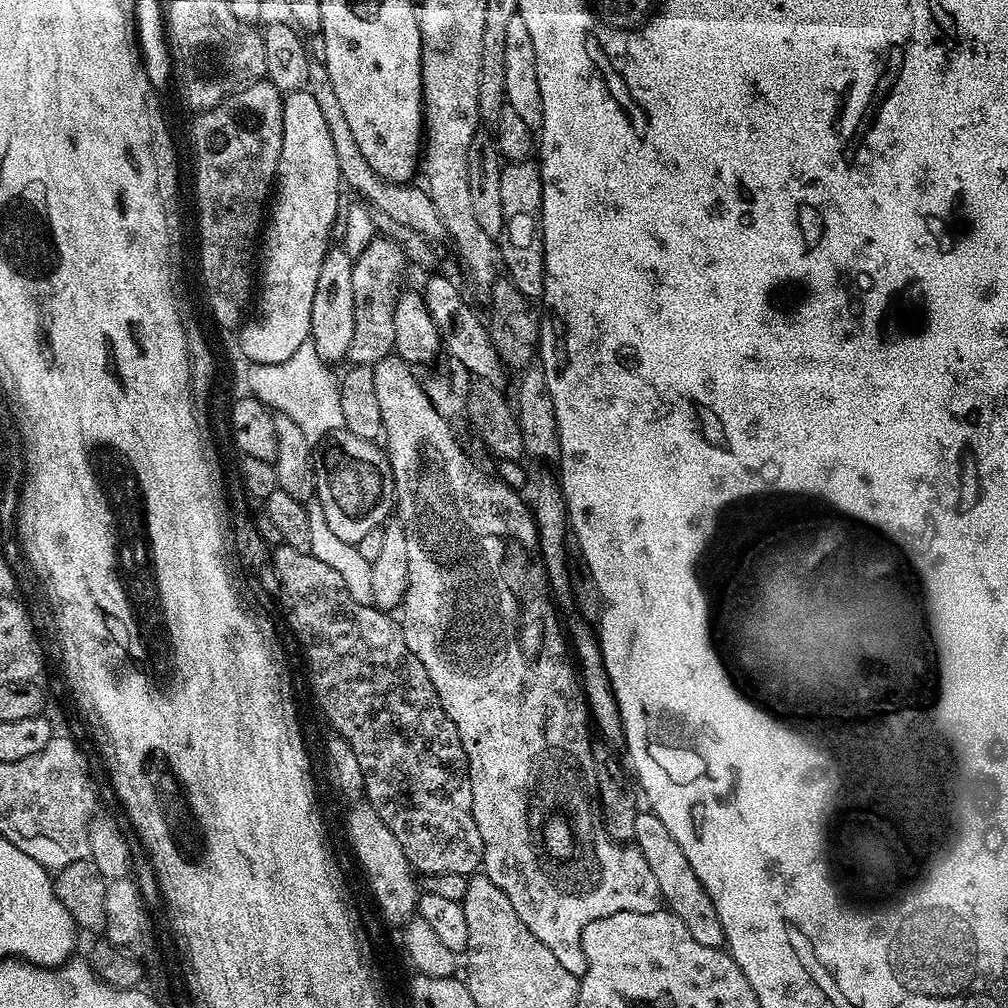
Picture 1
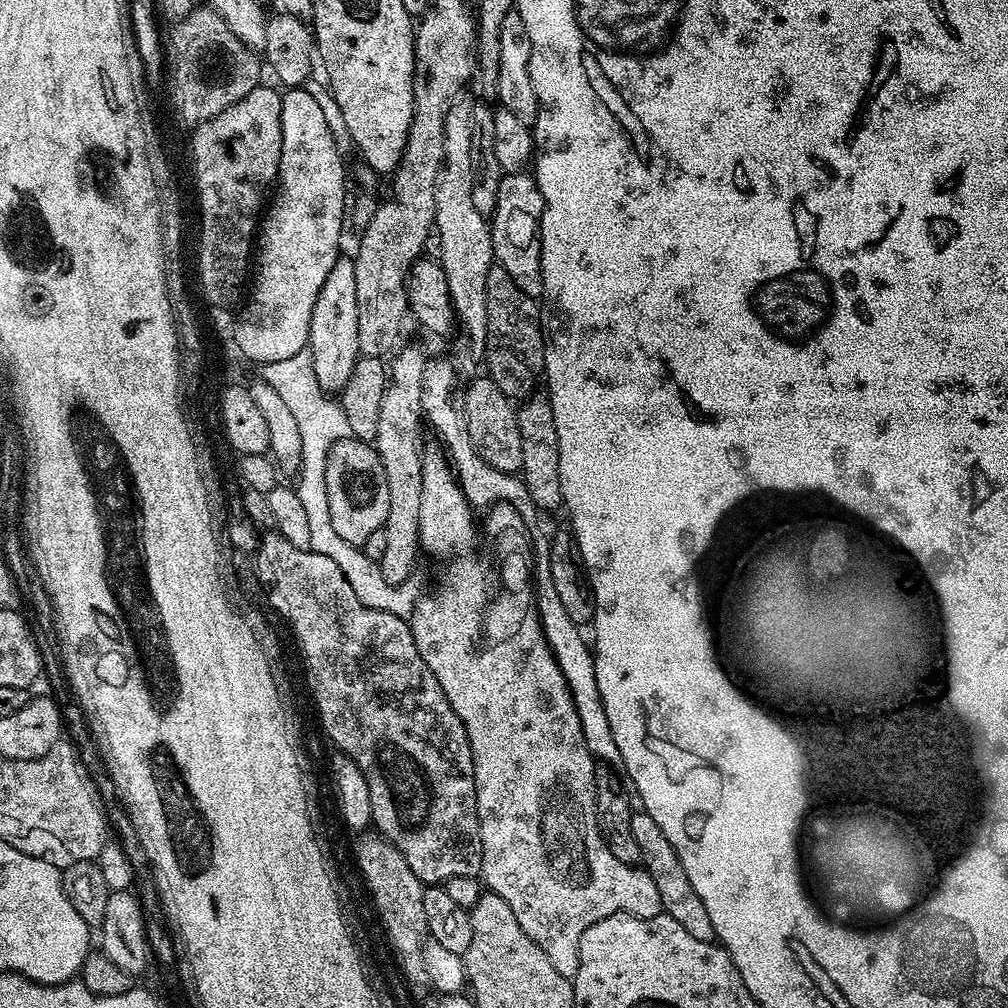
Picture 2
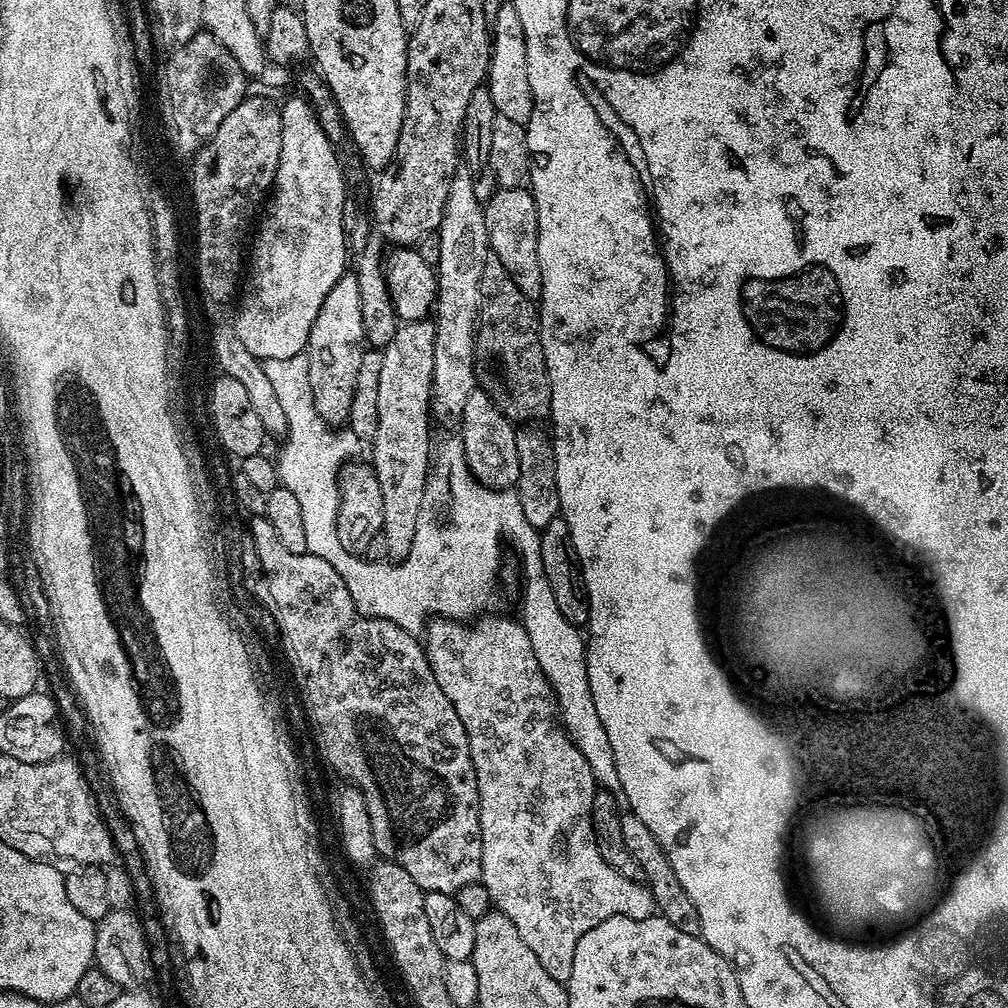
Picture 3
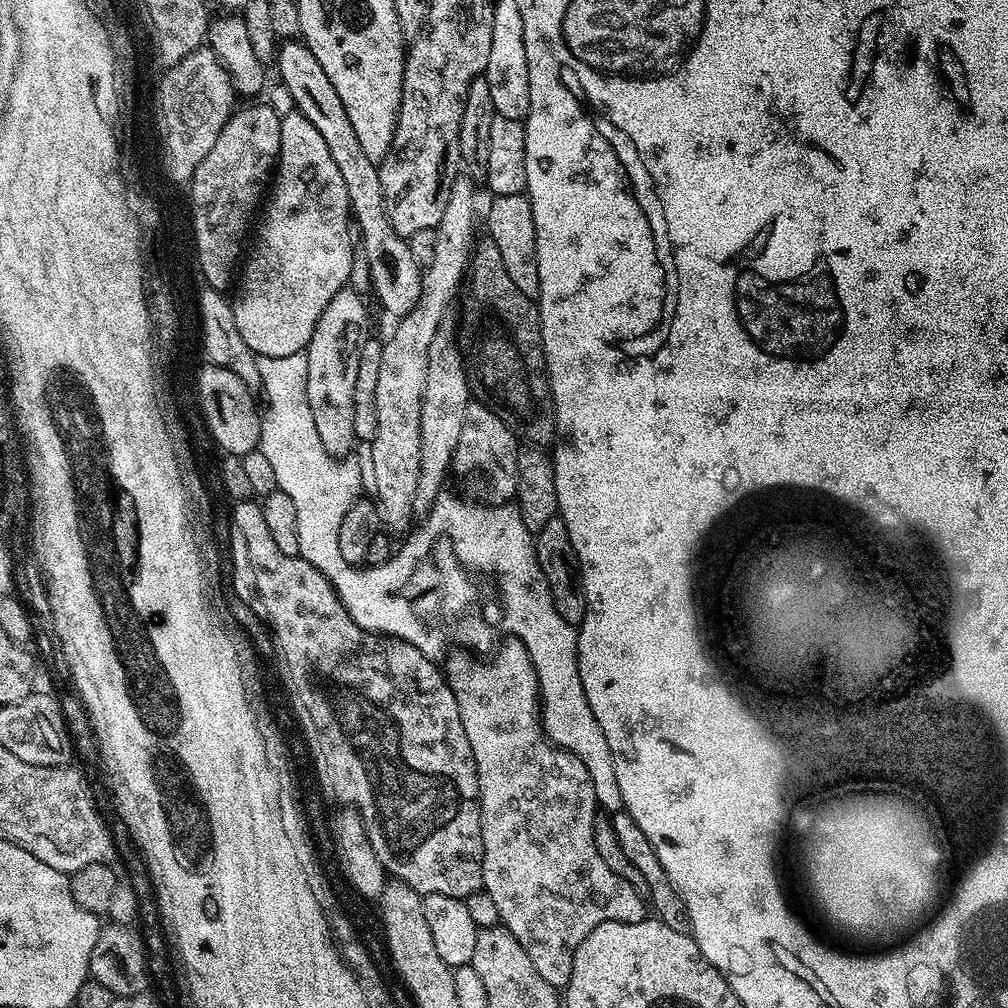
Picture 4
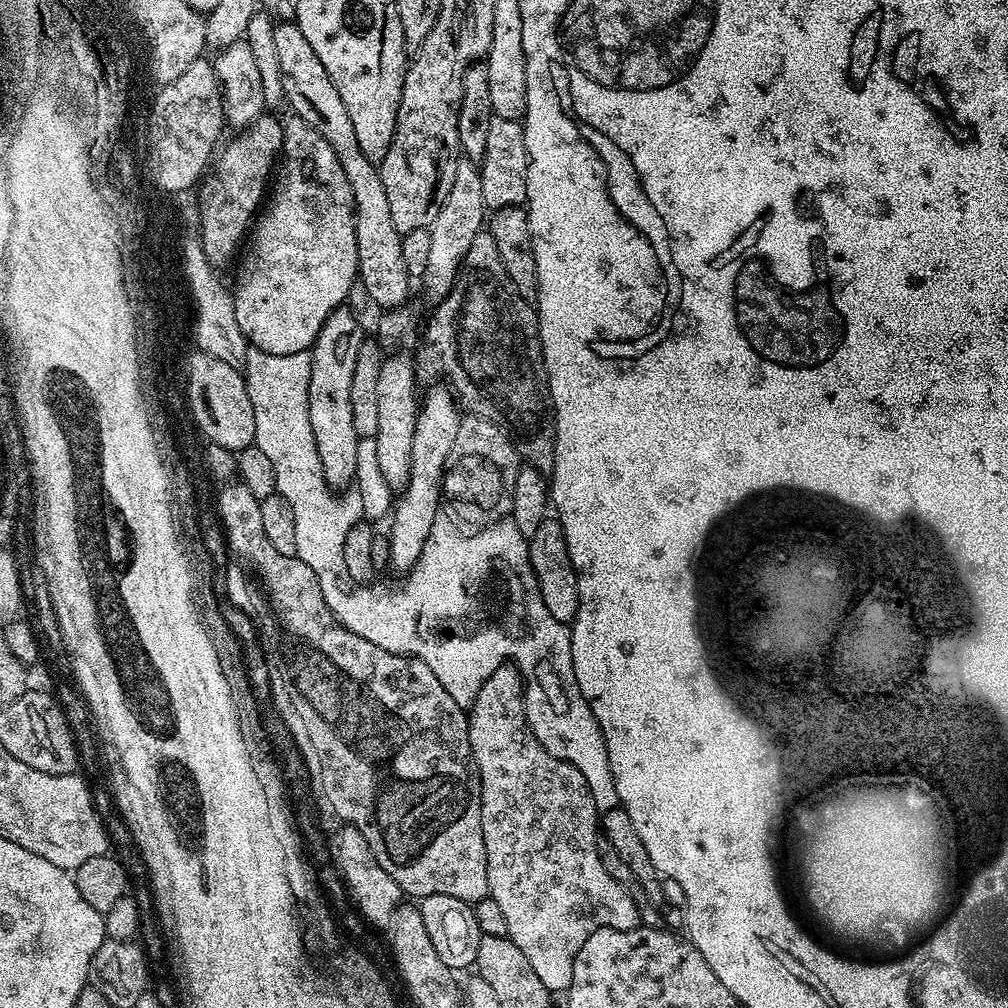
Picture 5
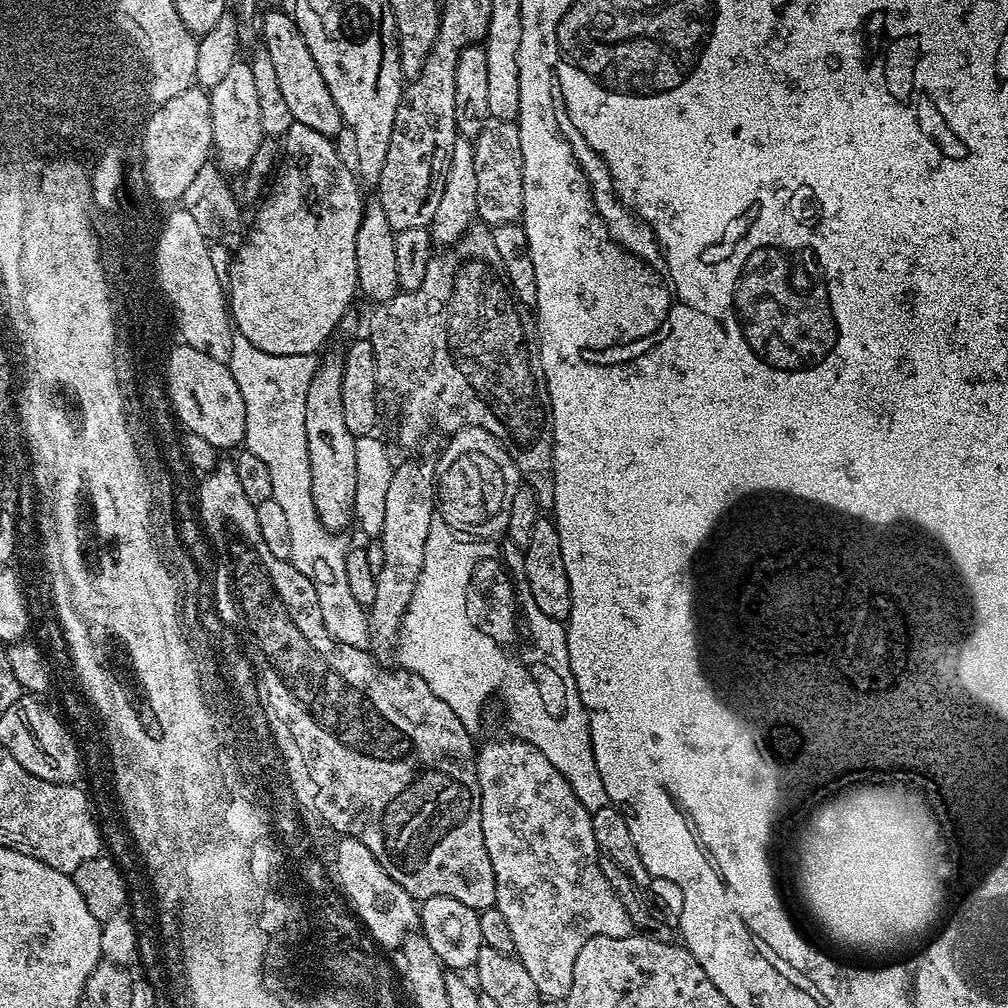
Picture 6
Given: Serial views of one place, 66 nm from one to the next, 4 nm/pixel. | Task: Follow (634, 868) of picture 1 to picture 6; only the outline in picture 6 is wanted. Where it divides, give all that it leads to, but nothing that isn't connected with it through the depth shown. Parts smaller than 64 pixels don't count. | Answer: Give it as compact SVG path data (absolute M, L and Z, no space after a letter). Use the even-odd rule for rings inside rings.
M507 738L508 740L488 740L479 745L476 754L476 773L478 774L478 786L482 794L482 838L486 838L486 854L490 854L490 866L494 866L494 882L496 883L495 908L502 912L506 923L510 926L511 937L513 938L514 955L516 959L526 966L534 986L538 986L541 997L545 1001L560 1000L567 1001L570 994L570 985L574 983L574 962L578 959L578 953L582 946L590 942L595 936L606 938L626 938L633 935L634 929L630 922L630 914L626 914L626 906L618 898L618 894L606 882L606 874L602 874L600 865L601 853L596 846L594 838L594 826L592 825L592 813L578 802L578 794L570 786L570 782L554 766L550 766L550 758L542 754L542 750L535 748L533 744L527 744L525 740Z

